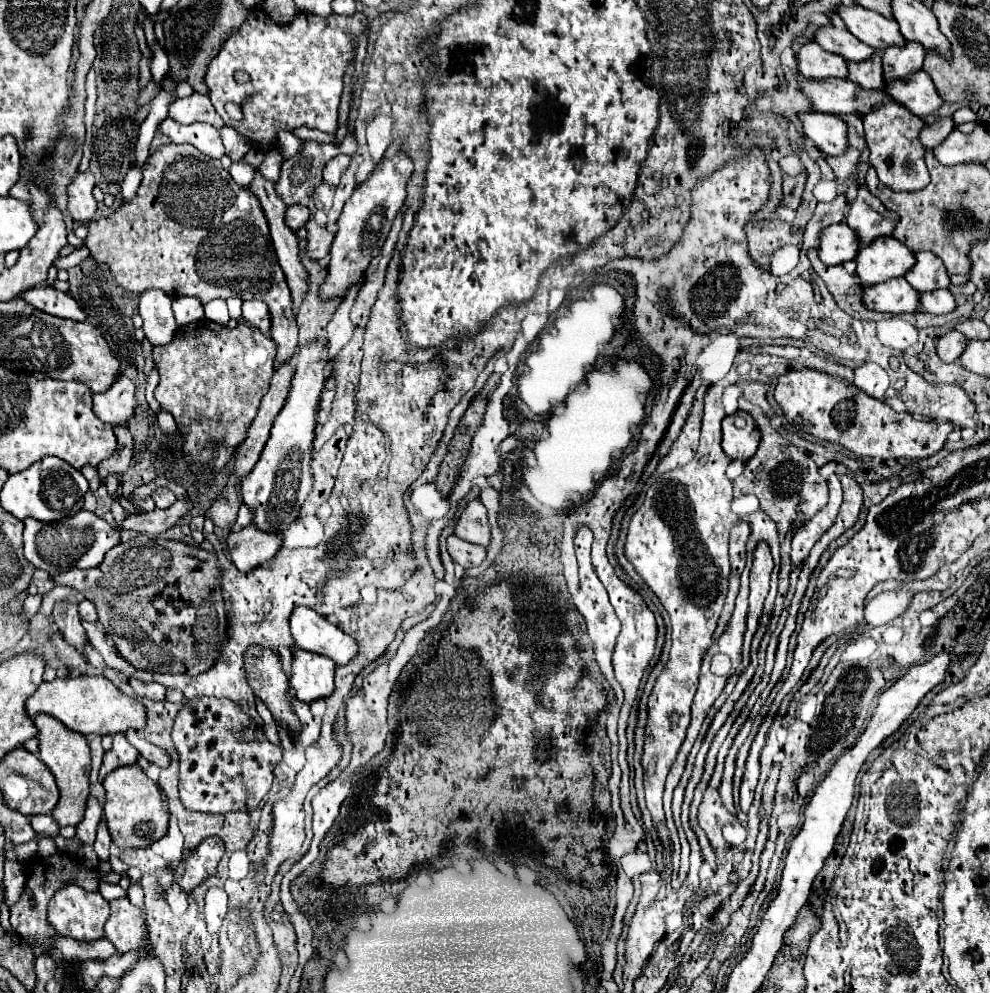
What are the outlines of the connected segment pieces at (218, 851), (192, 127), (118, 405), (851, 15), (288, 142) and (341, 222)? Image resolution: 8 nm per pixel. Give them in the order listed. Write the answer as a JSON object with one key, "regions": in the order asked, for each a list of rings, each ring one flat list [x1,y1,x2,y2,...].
{"regions":[[[210,838,204,840,194,852,190,852,182,862,180,862,180,874,176,874,174,870,170,870,170,880,176,882,186,894,196,888,202,880,206,880,208,876,216,874,216,866,220,862,220,858,224,856,224,844,222,840]],[[170,118,160,124,162,132,170,138,176,138,176,142,188,142,196,146,200,152,208,154,210,158,222,158,224,156,224,144,220,138,220,132,210,124,178,124]],[[118,376,118,380,102,394,94,394,94,412,100,420,114,424,124,424,132,418,136,402,136,388,128,376]],[[840,4,836,8,838,16,844,20,846,28,864,44,884,50,892,44,904,44,904,36,898,30,898,22,894,18,886,18,858,4,846,6]],[[280,130,278,132,278,142,280,142,280,152,282,152,282,156,284,158,290,158,290,156,294,156,300,148,300,144,302,144,302,140,300,138,296,138,292,132,288,132,288,130]],[[396,152,392,158,382,160,374,168,372,176,354,190,352,198,346,202,338,218,338,230,330,246,330,264,326,268,328,276,320,284,320,300,332,300,344,296,352,286,362,282,370,262,382,250,382,244,390,232,394,216,404,204,406,182,410,174,412,174,412,160,406,154]]]}

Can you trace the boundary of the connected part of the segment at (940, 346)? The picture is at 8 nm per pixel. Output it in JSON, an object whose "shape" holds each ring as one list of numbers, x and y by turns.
{"shape":[[950,330,938,338,936,354,942,358,942,362,954,362,962,354,964,346,966,346,966,336,958,334,956,330]]}

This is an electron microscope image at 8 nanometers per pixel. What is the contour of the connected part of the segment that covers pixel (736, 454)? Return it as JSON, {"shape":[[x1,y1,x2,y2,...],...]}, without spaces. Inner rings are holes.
{"shape":[[736,412,732,416,726,416,722,420,722,450,726,452,728,458,732,460,748,460,754,456,756,448,760,442,760,432,752,420,750,414,746,412],[736,416,746,420,744,428,736,428,734,420]]}

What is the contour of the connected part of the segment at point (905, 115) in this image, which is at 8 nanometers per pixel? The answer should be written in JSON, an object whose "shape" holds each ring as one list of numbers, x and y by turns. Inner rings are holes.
{"shape":[[886,104,868,112,864,118,866,144,870,150,870,164,878,172,878,178,884,186,892,190,920,190,928,184,930,174,924,164,924,146,918,140,918,132,922,130,922,118,914,116,902,104]]}

